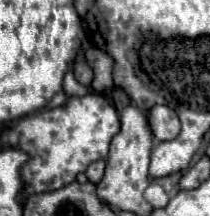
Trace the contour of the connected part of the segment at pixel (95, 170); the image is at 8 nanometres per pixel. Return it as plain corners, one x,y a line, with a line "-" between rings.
97,160
97,162
93,162
89,168
87,168
87,178
93,182
93,184
97,184
101,178
103,178
103,172
105,172
105,162
103,160

